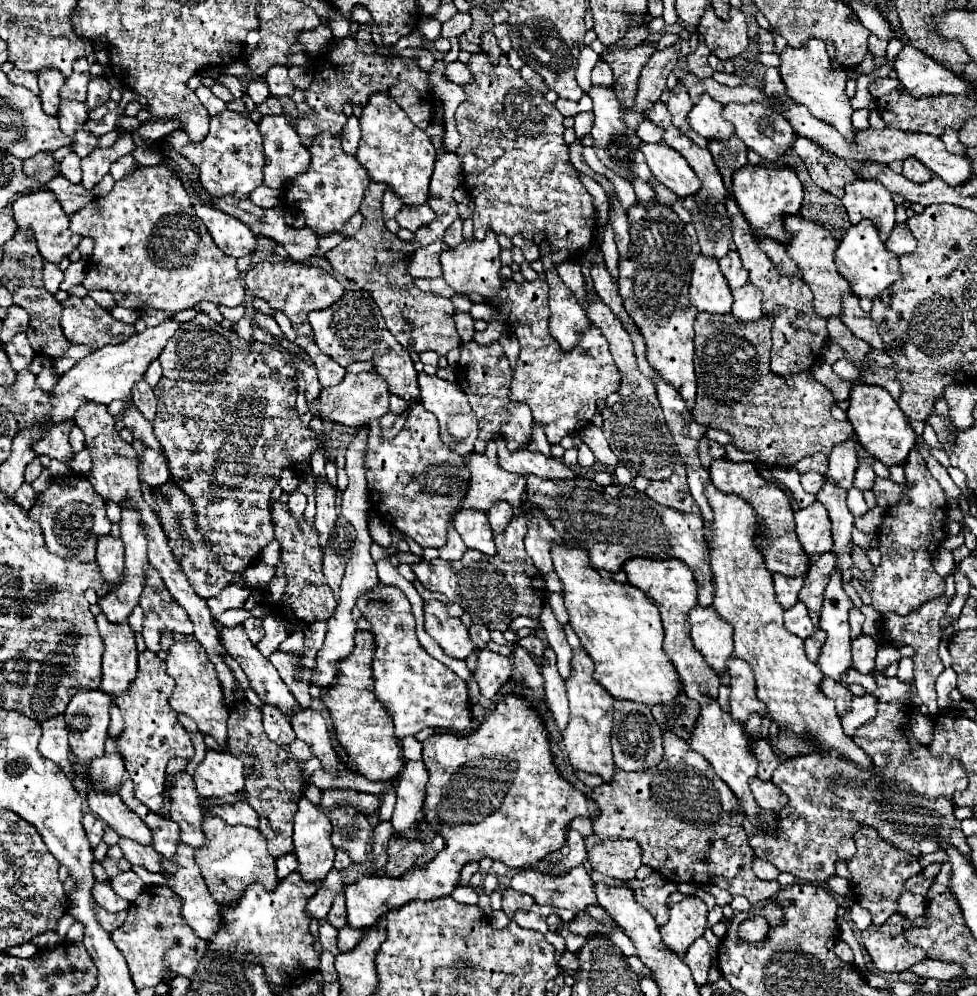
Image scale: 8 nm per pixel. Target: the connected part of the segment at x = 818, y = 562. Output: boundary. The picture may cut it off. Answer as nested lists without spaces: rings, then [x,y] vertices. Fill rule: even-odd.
[[[830,552],[814,558],[810,570],[806,572],[804,586],[800,590],[800,600],[808,606],[810,618],[816,624],[816,628],[818,628],[818,622],[820,622],[824,590],[826,590],[826,584],[830,582],[830,572],[834,570],[834,566],[836,566],[836,558]]]

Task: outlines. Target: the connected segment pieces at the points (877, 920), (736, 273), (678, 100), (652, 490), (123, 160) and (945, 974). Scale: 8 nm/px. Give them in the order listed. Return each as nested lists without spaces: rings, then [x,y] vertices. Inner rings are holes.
[[[858,830],[854,834],[856,840],[856,854],[850,862],[846,862],[848,870],[850,870],[850,886],[852,886],[852,896],[856,902],[860,902],[866,910],[870,910],[872,914],[872,924],[880,926],[888,920],[888,916],[892,916],[896,912],[896,900],[898,896],[904,892],[904,882],[910,876],[916,876],[922,872],[918,858],[898,850],[896,846],[890,846],[890,850],[886,848],[888,844],[876,836],[876,840],[866,832],[866,830]]]
[[[734,250],[720,260],[720,272],[724,274],[730,290],[736,290],[748,282],[748,270],[742,266],[742,260]]]
[[[678,84],[678,86],[670,92],[670,100],[666,102],[666,106],[668,106],[670,114],[672,114],[672,124],[674,124],[682,134],[686,134],[694,144],[706,148],[706,146],[708,146],[706,138],[694,134],[694,130],[690,130],[690,124],[686,122],[686,114],[688,114],[688,110],[690,110],[694,104],[692,104],[692,100],[690,100],[690,96],[688,96],[688,92],[686,92],[686,88],[684,88],[682,84]]]
[[[682,462],[676,464],[676,470],[668,480],[652,480],[652,484],[646,488],[646,494],[662,506],[680,512],[698,512],[698,504],[694,502],[694,498],[690,498],[686,468]]]
[[[127,154],[111,164],[109,173],[115,181],[118,181],[133,172],[136,167],[137,163],[132,154]]]
[[[922,960],[922,962],[916,962],[914,966],[908,968],[910,972],[914,972],[916,976],[920,978],[954,978],[956,972],[960,972],[960,966],[954,966],[954,964],[942,964],[942,962],[936,962],[936,960]]]

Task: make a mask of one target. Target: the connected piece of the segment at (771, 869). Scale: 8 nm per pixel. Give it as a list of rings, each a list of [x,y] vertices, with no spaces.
[[[754,858],[752,870],[754,870],[754,874],[756,874],[760,880],[776,880],[778,874],[780,874],[780,870],[778,870],[774,864],[764,862],[764,860],[760,860],[760,858]]]

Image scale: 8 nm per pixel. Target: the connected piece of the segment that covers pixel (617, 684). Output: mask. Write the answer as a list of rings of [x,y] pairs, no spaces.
[[[554,544],[552,560],[564,584],[562,594],[570,614],[570,626],[594,660],[594,678],[618,700],[632,700],[646,706],[672,702],[680,694],[682,680],[662,650],[664,630],[658,606],[632,584],[602,578],[588,564],[586,550]]]

